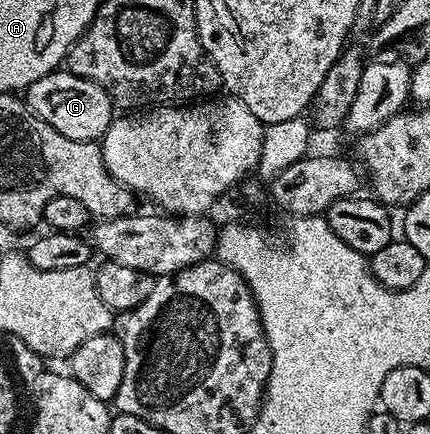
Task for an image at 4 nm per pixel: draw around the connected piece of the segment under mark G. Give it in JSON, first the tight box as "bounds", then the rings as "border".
{"bounds":[26,70,114,141],"border":[[[57,70],[38,78],[38,82],[26,90],[26,103],[33,114],[42,118],[42,122],[54,126],[58,134],[75,140],[99,141],[114,119],[112,95],[102,86],[78,78],[67,70]]]}

